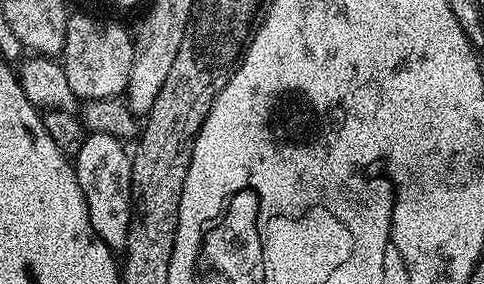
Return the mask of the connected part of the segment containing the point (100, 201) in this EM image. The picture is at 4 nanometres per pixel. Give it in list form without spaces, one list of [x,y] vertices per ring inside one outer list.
[[[92,132],[85,138],[85,146],[81,146],[81,154],[73,157],[77,182],[81,186],[81,194],[85,194],[85,206],[89,210],[89,222],[93,230],[112,250],[123,250],[127,247],[127,235],[131,225],[131,157],[132,153],[125,149],[124,141],[113,138],[109,134]]]

